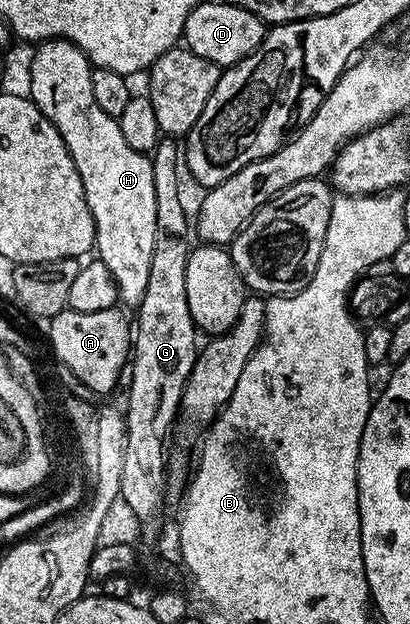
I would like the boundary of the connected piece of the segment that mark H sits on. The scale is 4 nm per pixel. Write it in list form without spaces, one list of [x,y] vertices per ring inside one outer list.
[[[46,40],[35,50],[38,51],[35,52],[34,59],[30,62],[30,91],[28,91],[28,97],[31,102],[38,105],[43,116],[58,129],[68,152],[72,156],[72,160],[76,164],[76,172],[80,172],[80,180],[84,184],[84,194],[88,200],[88,208],[92,212],[92,220],[94,221],[94,245],[97,261],[106,265],[108,272],[112,272],[112,276],[116,280],[119,299],[123,303],[127,302],[130,308],[137,307],[138,301],[144,296],[144,288],[148,288],[148,271],[152,269],[152,248],[156,244],[156,236],[158,235],[158,229],[156,228],[156,184],[152,180],[152,161],[143,151],[132,148],[132,144],[128,144],[128,140],[124,140],[124,132],[120,132],[120,124],[117,118],[108,116],[108,112],[102,111],[100,104],[96,104],[96,100],[92,96],[90,59],[76,43],[65,40]]]

